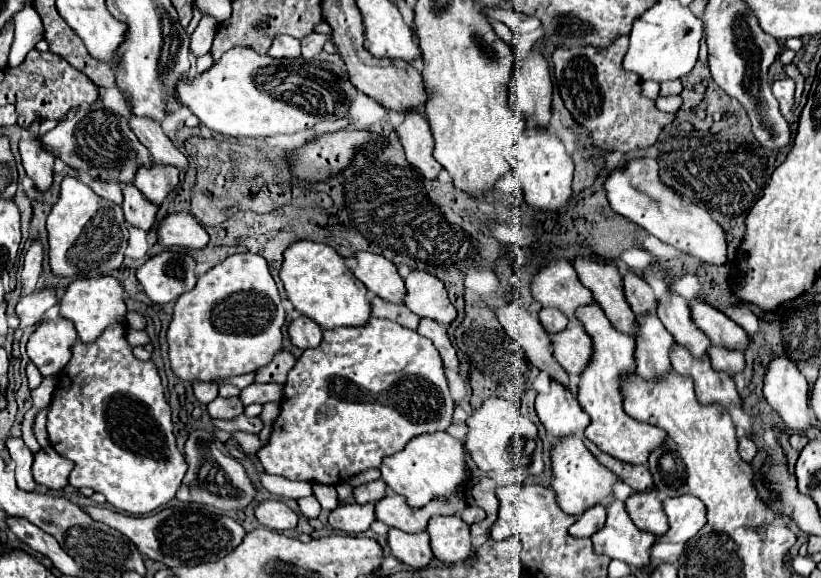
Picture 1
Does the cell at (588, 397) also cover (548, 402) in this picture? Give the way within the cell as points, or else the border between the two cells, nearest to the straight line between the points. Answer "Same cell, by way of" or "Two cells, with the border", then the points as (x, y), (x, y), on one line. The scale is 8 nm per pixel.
Two cells, with the border (575, 391), (579, 405), (581, 405), (583, 411), (590, 417), (590, 423), (589, 425), (587, 425), (587, 428), (584, 430), (584, 432)

